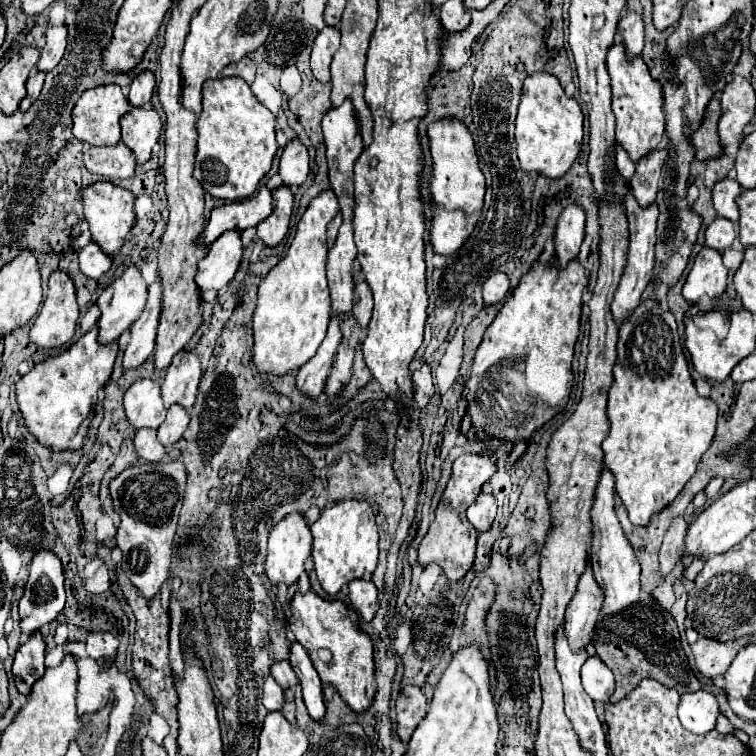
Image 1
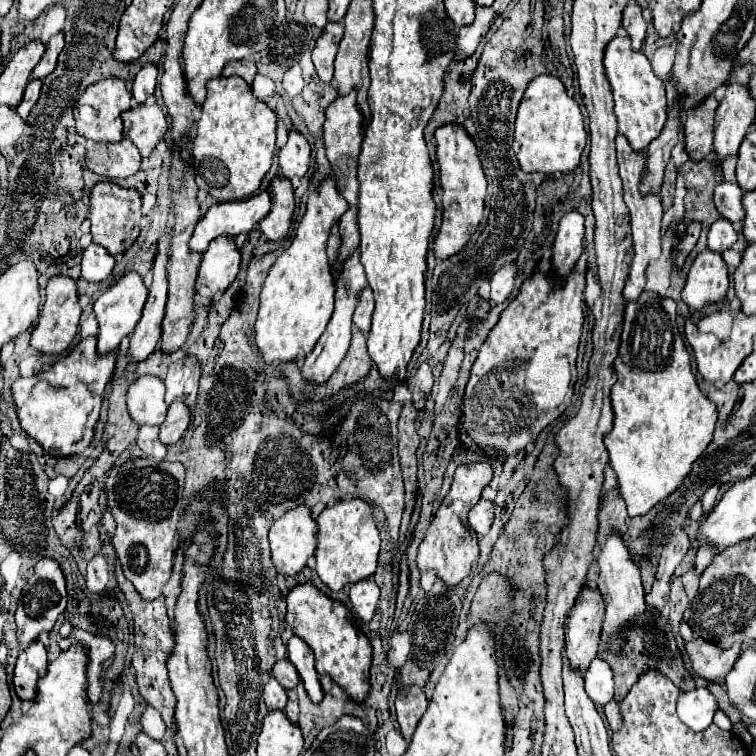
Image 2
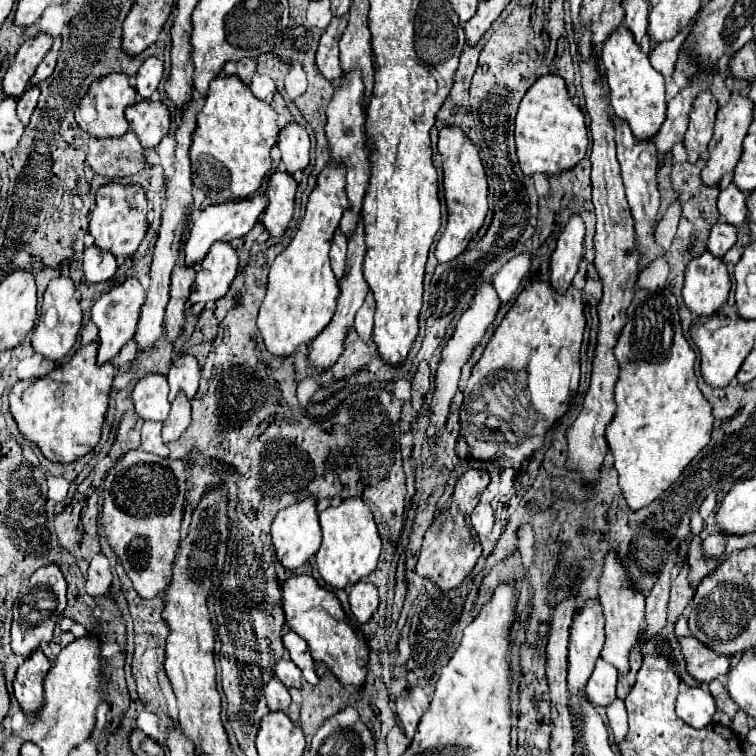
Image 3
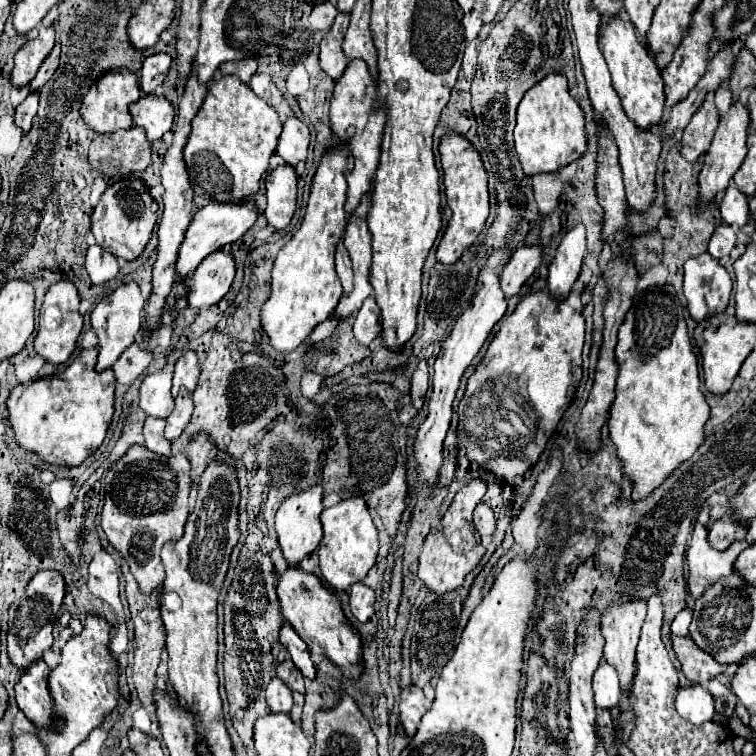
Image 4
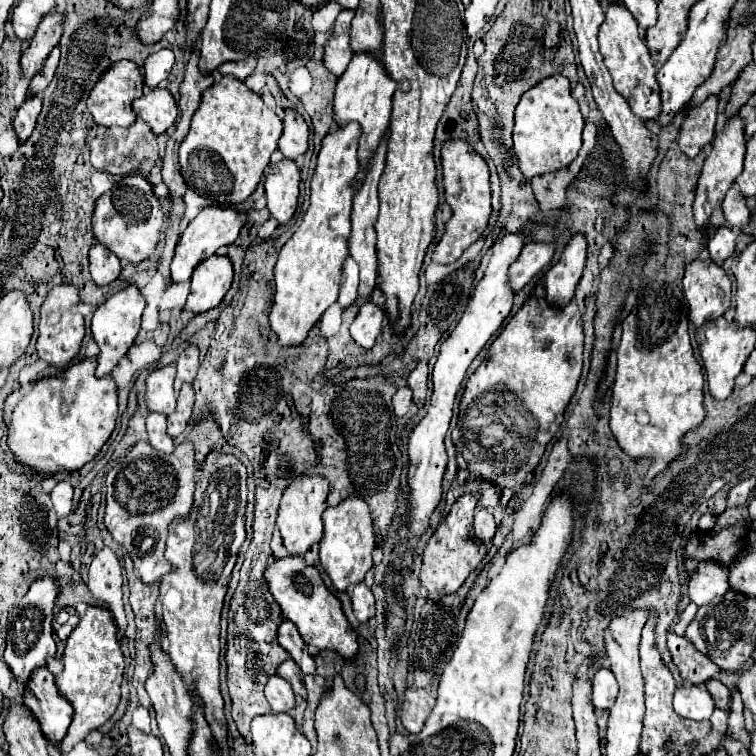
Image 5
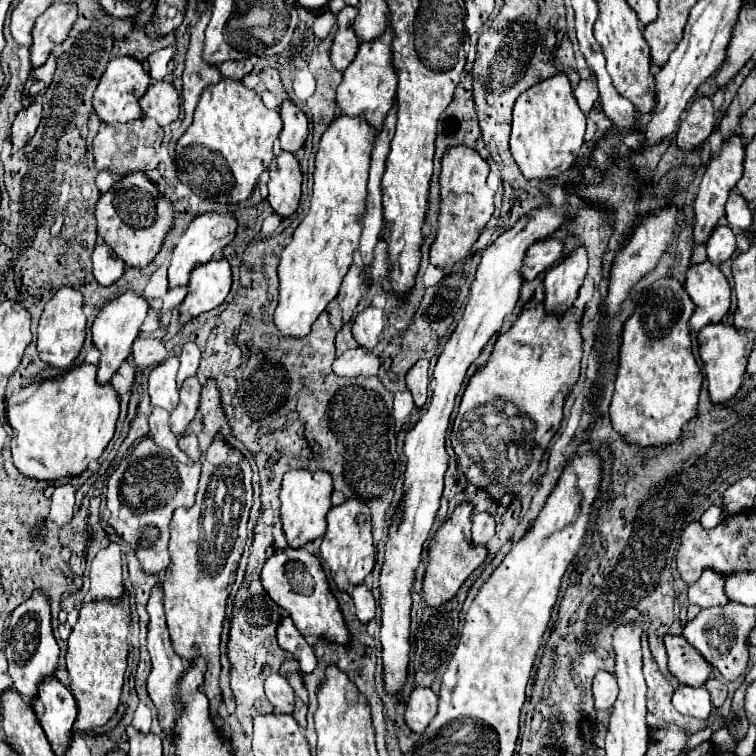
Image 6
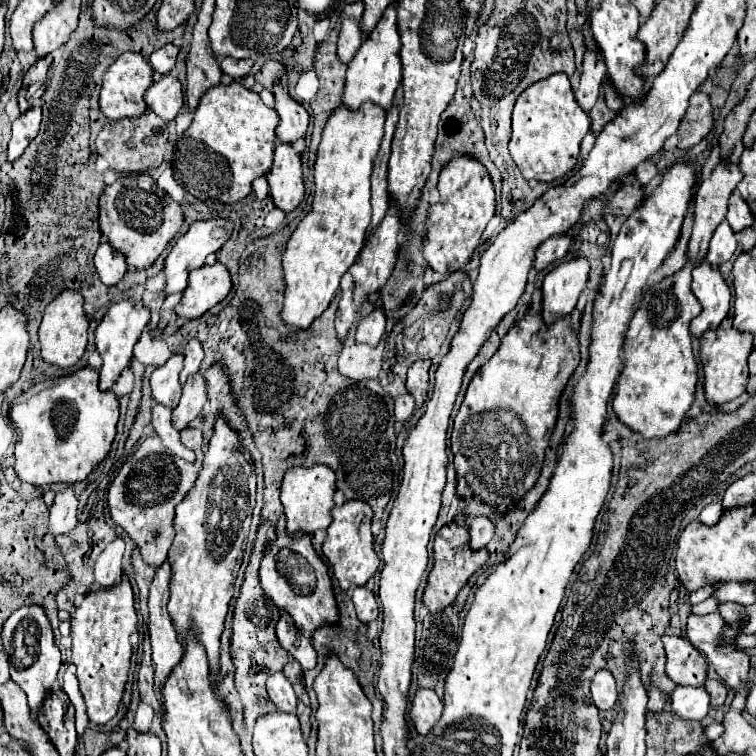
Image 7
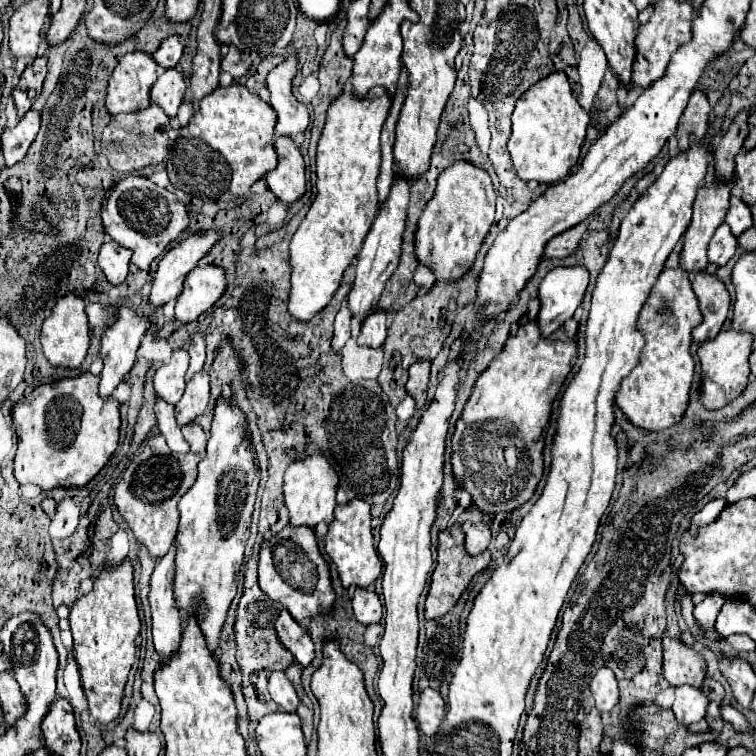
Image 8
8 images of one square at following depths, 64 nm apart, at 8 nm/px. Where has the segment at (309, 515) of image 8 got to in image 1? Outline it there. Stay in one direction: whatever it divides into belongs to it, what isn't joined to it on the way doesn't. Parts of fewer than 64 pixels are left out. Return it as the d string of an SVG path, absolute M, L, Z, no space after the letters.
M300 512L288 514L286 520L280 520L270 530L270 536L268 536L268 556L266 556L266 576L270 578L272 584L280 584L280 582L292 584L304 572L304 562L306 562L306 558L310 554L312 554L310 524L306 522L304 514L300 514Z

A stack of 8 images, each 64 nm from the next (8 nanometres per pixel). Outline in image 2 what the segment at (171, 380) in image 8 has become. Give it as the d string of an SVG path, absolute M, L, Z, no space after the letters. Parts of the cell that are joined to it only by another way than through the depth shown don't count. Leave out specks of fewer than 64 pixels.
M142 376L128 388L128 410L138 424L160 426L166 418L164 382L158 376Z

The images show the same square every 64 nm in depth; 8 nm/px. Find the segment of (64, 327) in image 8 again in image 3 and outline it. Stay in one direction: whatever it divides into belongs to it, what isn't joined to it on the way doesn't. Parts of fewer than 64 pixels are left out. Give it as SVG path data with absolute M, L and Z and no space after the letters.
M70 278L52 280L44 292L42 314L38 318L38 326L34 328L34 334L32 334L34 350L38 354L42 354L44 358L60 362L76 344L76 336L78 336L80 326L82 326L82 310L80 310L80 300L76 298L74 282Z

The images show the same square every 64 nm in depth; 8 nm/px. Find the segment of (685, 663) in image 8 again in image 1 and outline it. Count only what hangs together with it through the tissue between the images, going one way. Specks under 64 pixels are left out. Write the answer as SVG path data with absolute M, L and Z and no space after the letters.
M748 636L732 642L718 642L708 638L698 638L698 642L692 644L692 654L696 658L696 668L706 678L724 676L728 670L728 664L736 658L736 652L750 642Z

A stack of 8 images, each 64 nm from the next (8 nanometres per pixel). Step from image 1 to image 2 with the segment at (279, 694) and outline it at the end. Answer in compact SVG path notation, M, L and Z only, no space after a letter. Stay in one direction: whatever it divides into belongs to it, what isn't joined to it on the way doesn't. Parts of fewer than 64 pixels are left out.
M270 678L270 682L264 686L264 702L270 710L284 710L286 708L288 696L276 678Z

